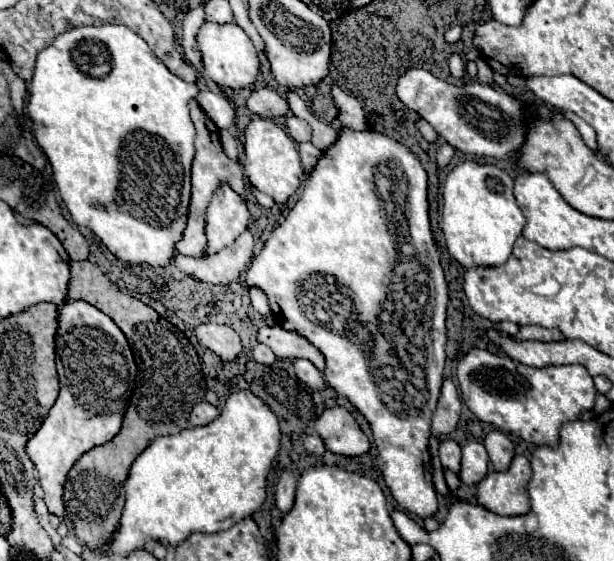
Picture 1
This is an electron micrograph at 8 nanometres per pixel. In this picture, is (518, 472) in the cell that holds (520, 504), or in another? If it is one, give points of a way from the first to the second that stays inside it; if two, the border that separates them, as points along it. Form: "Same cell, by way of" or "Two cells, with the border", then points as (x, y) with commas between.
Same cell, by way of (520, 488)

